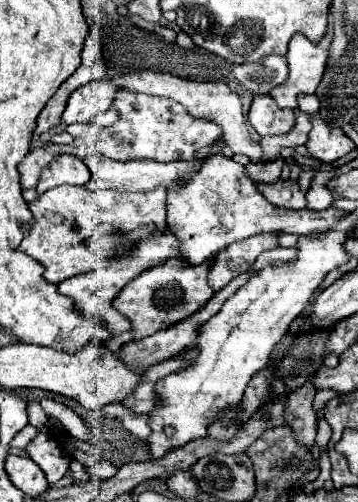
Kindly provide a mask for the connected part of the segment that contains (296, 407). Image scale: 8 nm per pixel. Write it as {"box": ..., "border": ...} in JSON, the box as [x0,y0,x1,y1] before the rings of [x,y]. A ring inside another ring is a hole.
{"box":[285,377,317,449],"border":[[[309,377],[303,387],[289,393],[285,403],[285,425],[293,429],[295,441],[307,449],[313,447],[317,435],[317,413],[313,409],[313,397],[317,389],[311,379],[313,377]]]}

